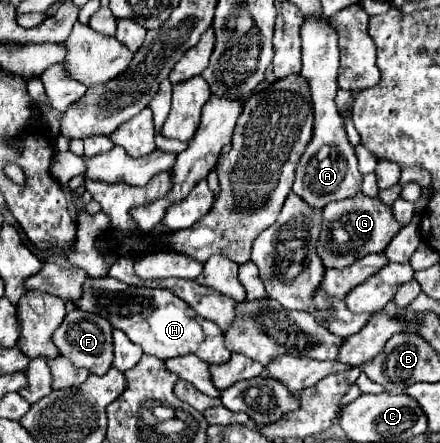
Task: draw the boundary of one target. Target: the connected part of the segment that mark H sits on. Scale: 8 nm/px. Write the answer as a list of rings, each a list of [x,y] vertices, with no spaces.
[[[109,276],[87,278],[83,282],[81,296],[77,300],[71,300],[71,304],[83,312],[97,312],[107,322],[111,322],[113,328],[125,332],[133,344],[143,348],[145,354],[157,356],[161,360],[191,352],[207,364],[223,364],[231,356],[231,352],[223,344],[223,330],[215,322],[199,316],[171,290],[147,286],[137,288]]]

